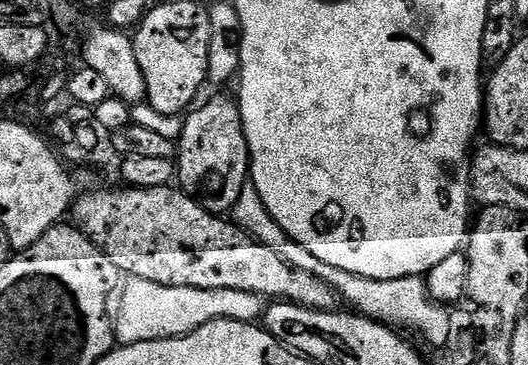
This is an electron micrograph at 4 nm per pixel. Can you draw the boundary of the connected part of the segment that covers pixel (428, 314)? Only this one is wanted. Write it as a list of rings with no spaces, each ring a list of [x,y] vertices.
[[[250,184],[241,188],[241,196],[237,196],[237,204],[233,211],[233,221],[236,226],[243,227],[248,231],[252,238],[258,238],[259,241],[265,243],[269,248],[273,248],[273,252],[277,252],[277,256],[281,256],[295,270],[304,270],[311,272],[313,276],[320,278],[325,284],[332,286],[336,292],[341,295],[342,301],[347,302],[352,311],[356,314],[362,314],[364,318],[372,318],[375,322],[381,322],[385,326],[398,328],[400,331],[416,330],[425,341],[431,346],[446,347],[449,340],[449,320],[451,319],[451,310],[442,302],[435,302],[429,296],[427,291],[427,283],[420,276],[405,276],[397,280],[373,280],[365,276],[357,276],[353,272],[341,272],[341,268],[333,268],[329,264],[325,264],[321,260],[317,260],[317,256],[313,256],[313,252],[309,252],[306,248],[301,248],[301,244],[297,244],[285,231],[277,224],[277,220],[273,220],[269,216],[269,212],[265,208],[265,204],[261,204],[261,196],[257,192],[257,188]]]

